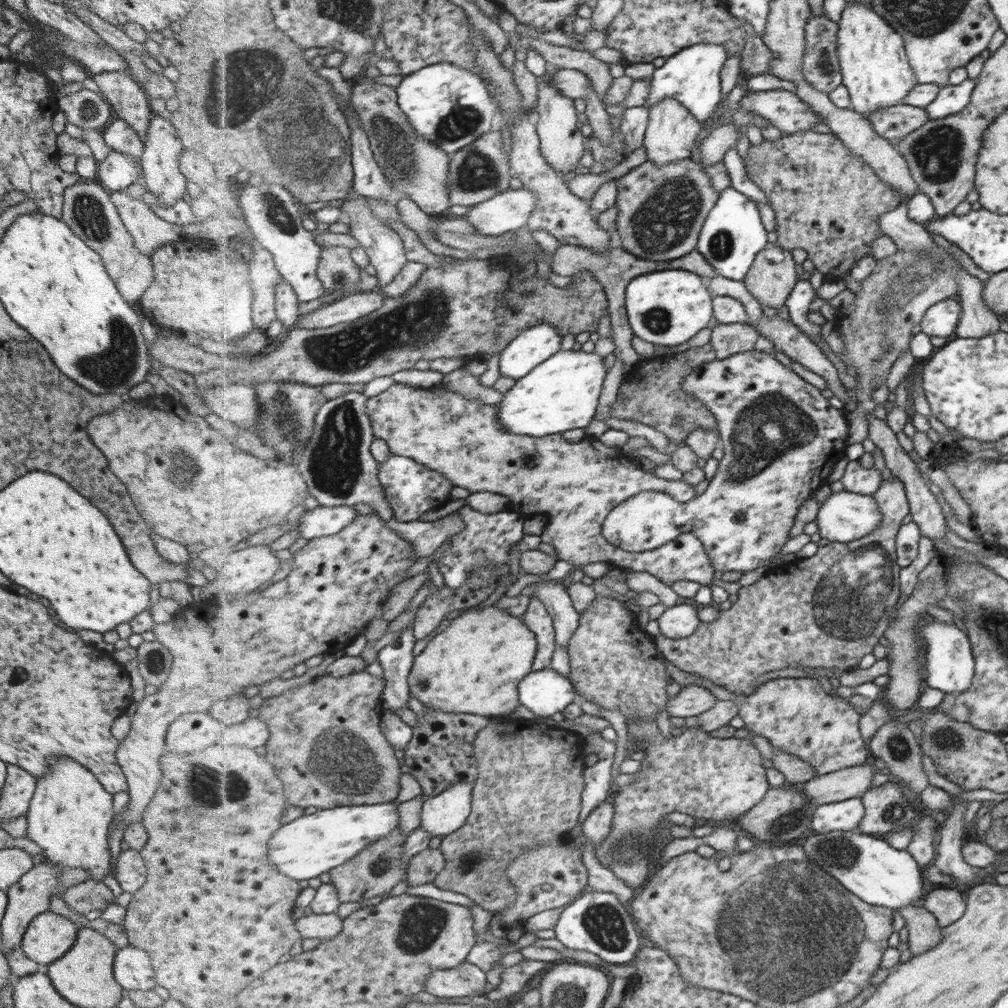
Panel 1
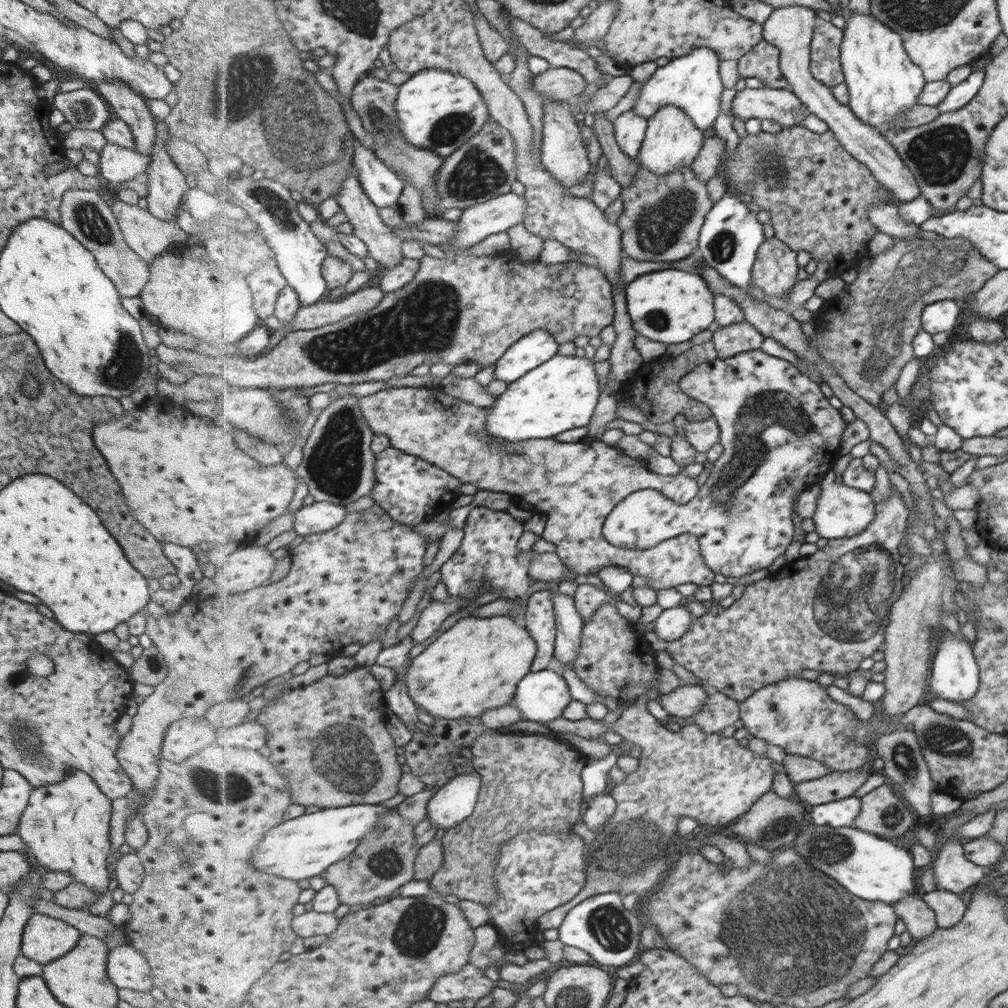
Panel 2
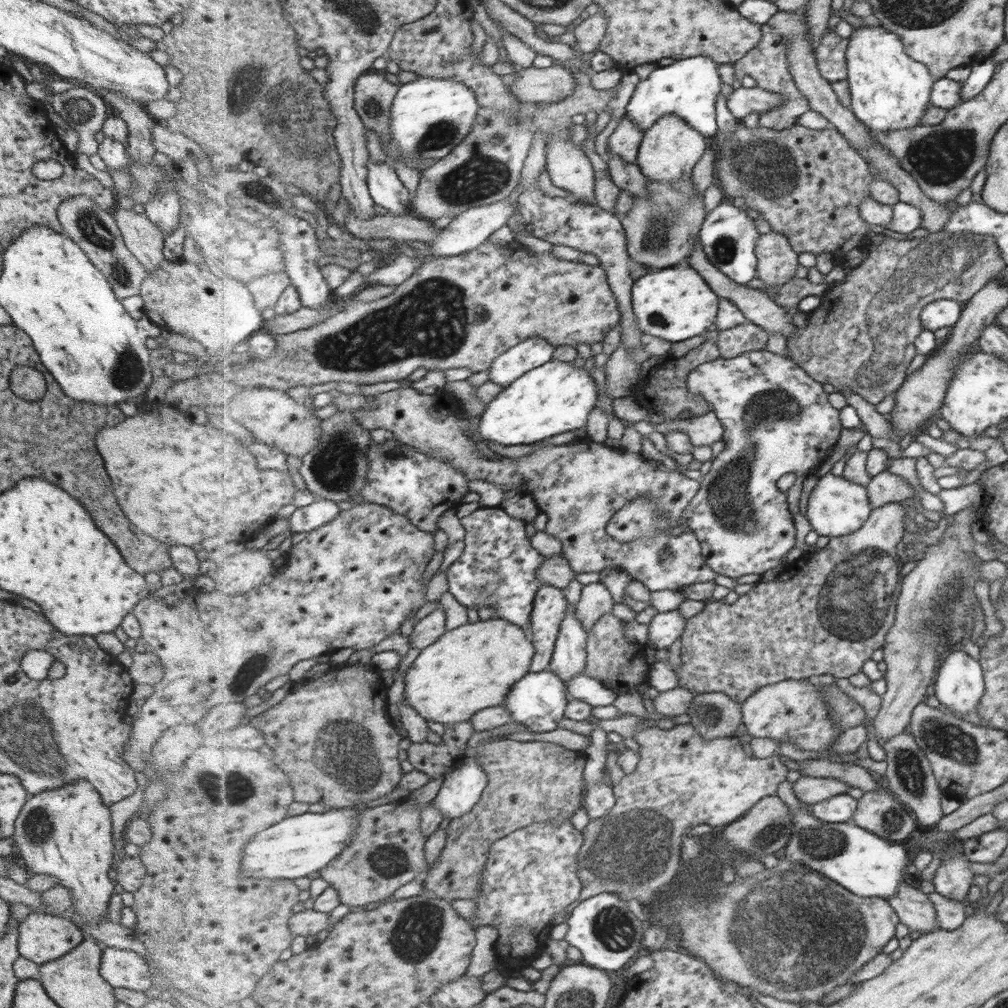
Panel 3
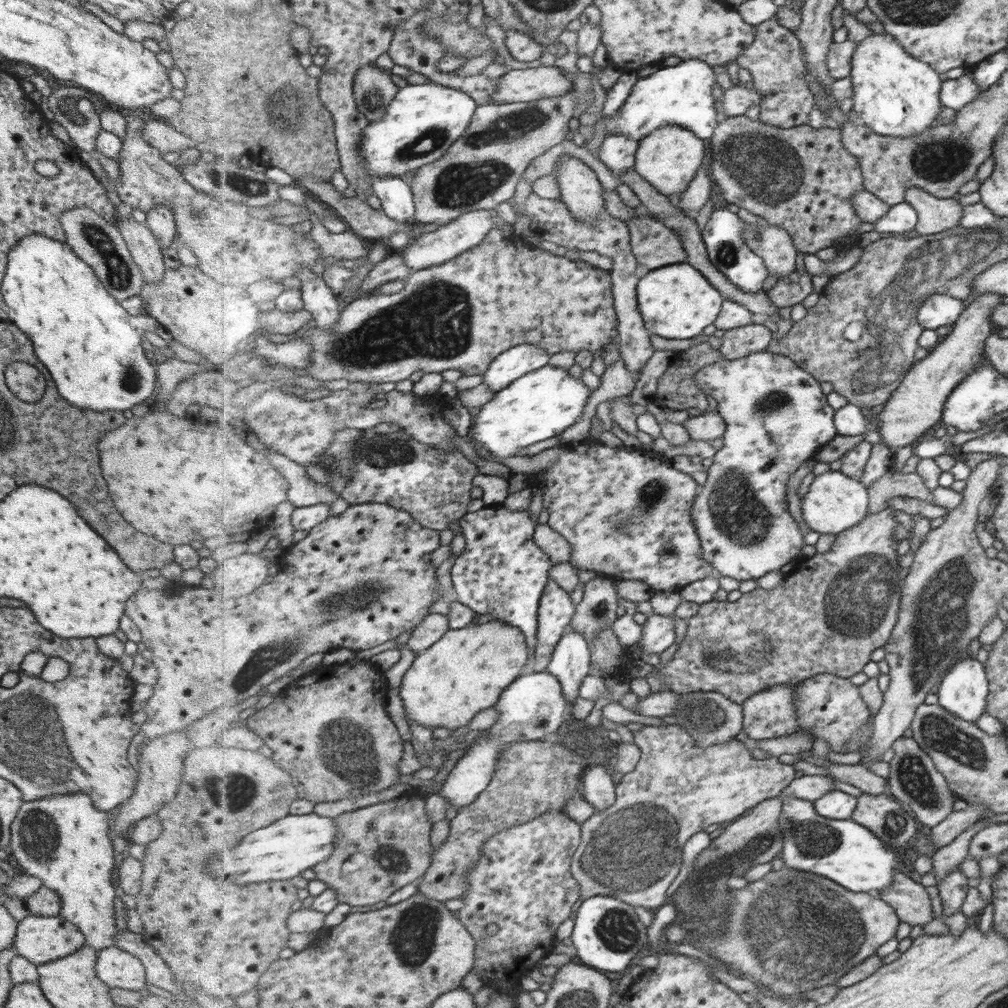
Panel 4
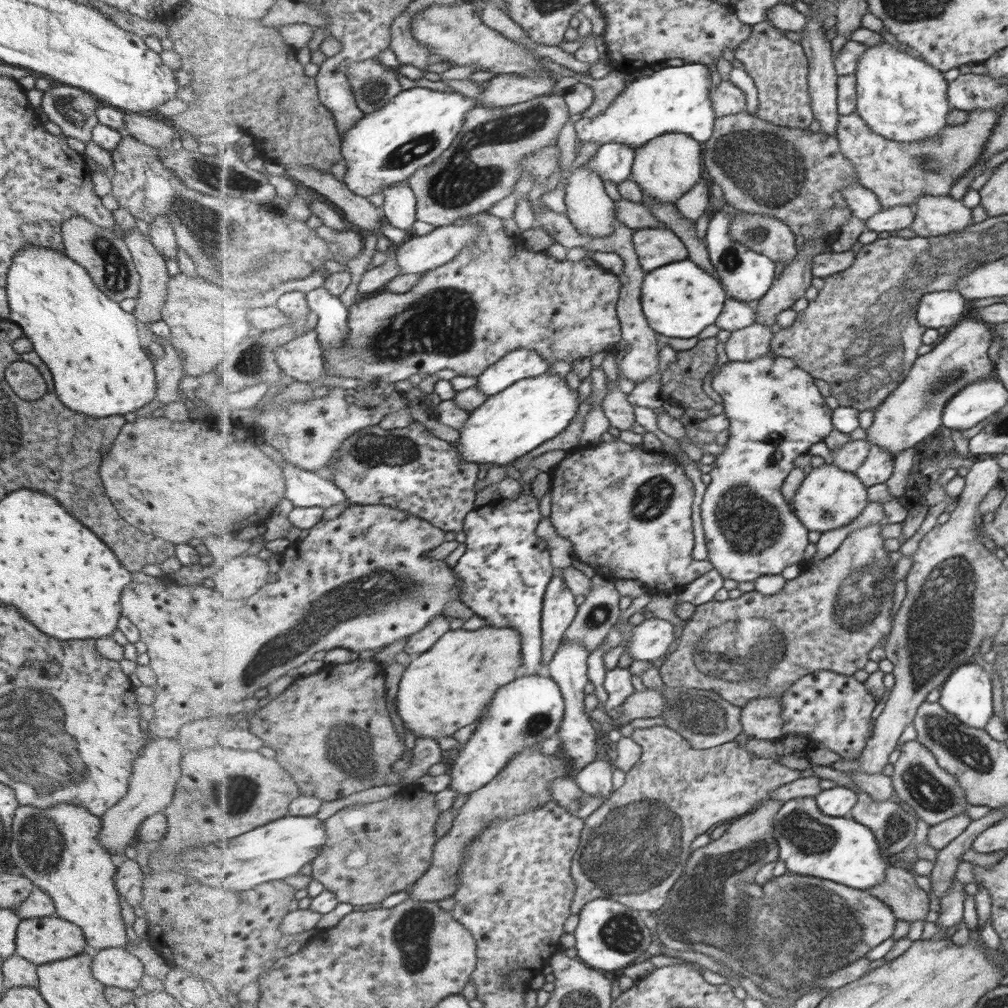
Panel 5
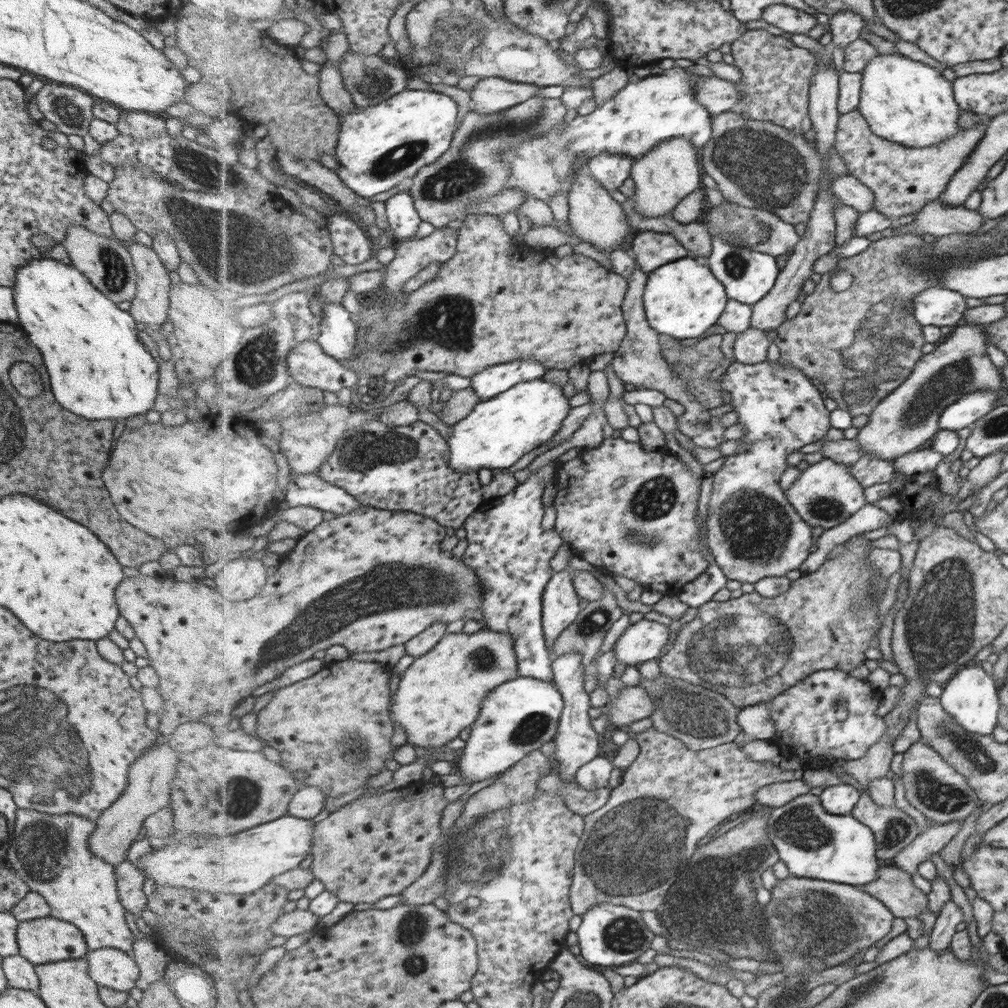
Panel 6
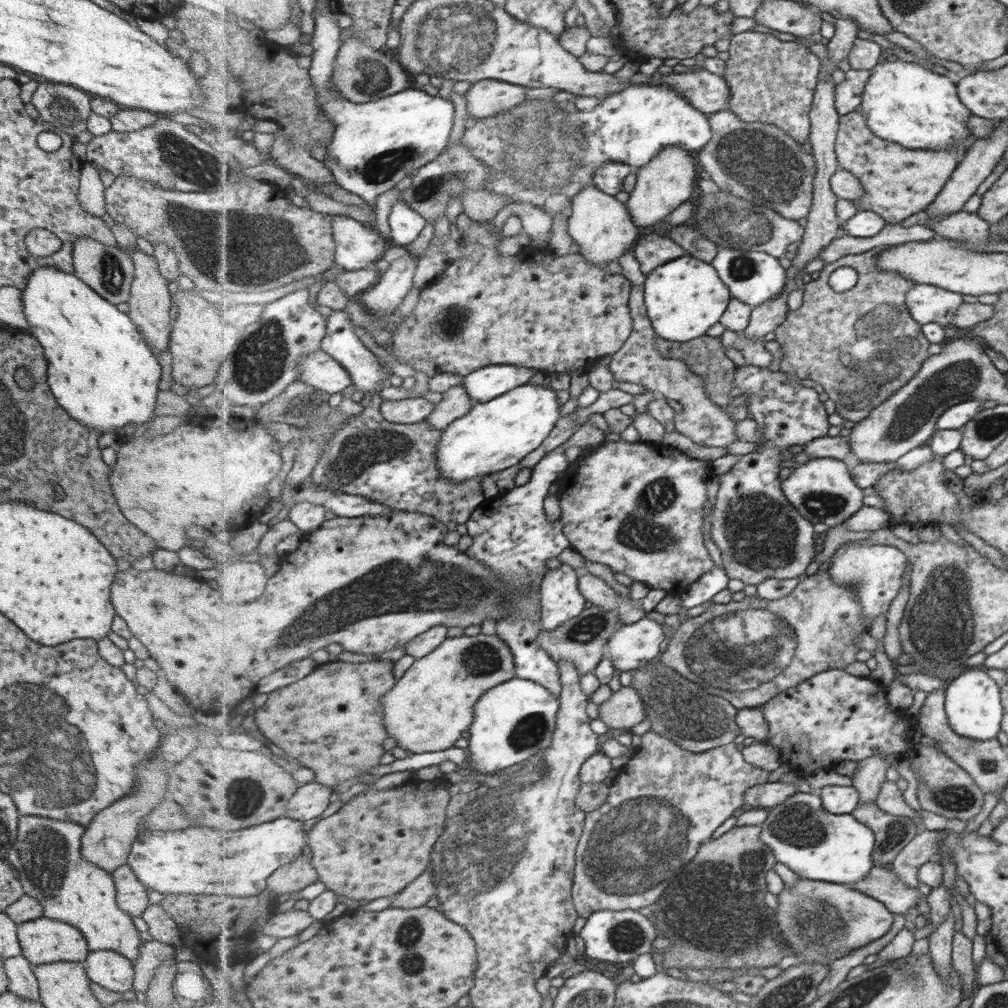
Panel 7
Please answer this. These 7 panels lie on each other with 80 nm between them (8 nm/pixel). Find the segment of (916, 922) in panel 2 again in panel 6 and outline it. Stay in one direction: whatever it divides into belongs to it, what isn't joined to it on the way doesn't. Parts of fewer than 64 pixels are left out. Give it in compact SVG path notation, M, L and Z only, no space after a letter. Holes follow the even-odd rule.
M881 868L877 881L861 888L883 902L894 917L905 919L927 914L926 894L915 888L903 870Z

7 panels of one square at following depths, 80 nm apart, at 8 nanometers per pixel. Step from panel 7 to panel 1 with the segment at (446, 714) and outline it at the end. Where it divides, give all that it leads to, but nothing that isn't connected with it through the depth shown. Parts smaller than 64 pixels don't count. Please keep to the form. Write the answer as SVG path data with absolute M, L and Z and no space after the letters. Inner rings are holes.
M494 604L468 610L451 620L450 625L437 633L415 657L408 678L410 691L425 706L448 713L478 714L490 718L512 714L522 705L519 685L534 671L537 657L538 638L522 616L512 616Z

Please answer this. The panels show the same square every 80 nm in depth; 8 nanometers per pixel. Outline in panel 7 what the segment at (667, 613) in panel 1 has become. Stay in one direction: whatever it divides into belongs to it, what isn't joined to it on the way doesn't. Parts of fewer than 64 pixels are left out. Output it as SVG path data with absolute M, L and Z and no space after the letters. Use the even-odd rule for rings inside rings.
M647 616L633 624L622 625L610 638L605 654L611 657L615 668L635 670L646 666L665 650L665 630L660 622Z

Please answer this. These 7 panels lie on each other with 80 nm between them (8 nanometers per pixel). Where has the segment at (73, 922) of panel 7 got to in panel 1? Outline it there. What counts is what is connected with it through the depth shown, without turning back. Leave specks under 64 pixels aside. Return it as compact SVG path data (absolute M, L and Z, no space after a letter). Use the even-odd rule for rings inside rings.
M47 757L48 771L36 779L36 787L25 812L25 838L40 849L47 864L87 870L87 880L101 882L110 868L107 838L113 816L109 794L84 766L69 757Z

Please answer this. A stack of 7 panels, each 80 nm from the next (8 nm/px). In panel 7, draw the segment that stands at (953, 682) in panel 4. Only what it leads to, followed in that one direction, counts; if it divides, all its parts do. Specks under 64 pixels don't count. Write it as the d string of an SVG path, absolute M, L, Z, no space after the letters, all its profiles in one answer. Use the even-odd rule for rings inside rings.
M965 668L959 675L951 678L951 682L944 689L944 713L955 734L980 741L995 739L1001 720L999 690L995 682L985 672L981 672L981 669Z

